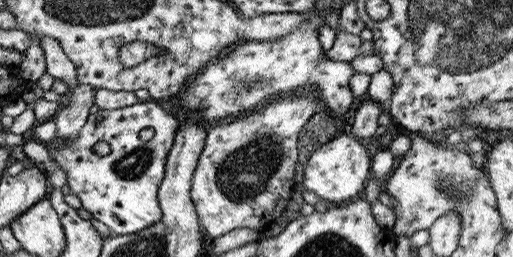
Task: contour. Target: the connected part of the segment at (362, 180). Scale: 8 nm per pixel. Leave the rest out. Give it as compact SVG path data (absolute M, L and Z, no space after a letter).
M342 134L334 137L326 144L323 144L318 150L312 153L305 167L303 185L309 191L314 191L322 199L325 199L328 205L341 205L351 201L351 197L359 195L367 185L372 173L372 158L369 155L368 147L361 143L355 136Z

